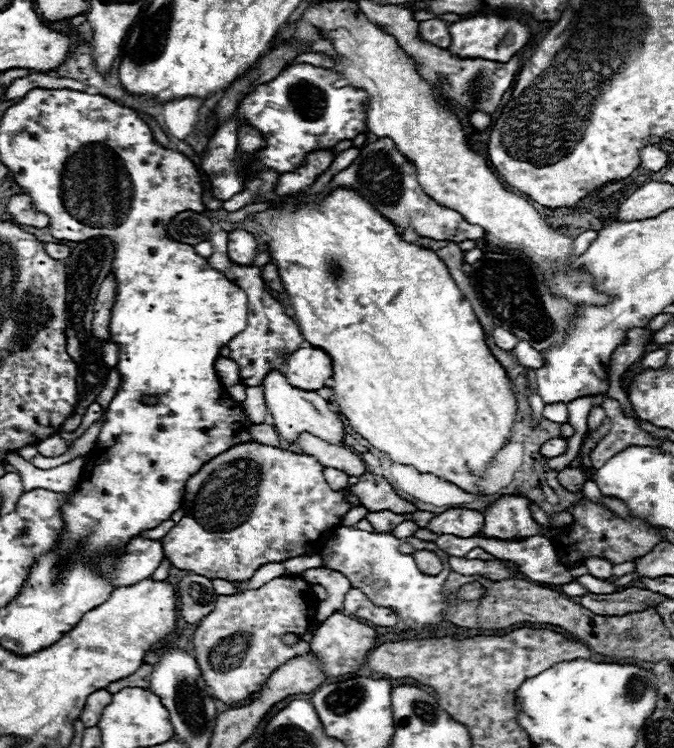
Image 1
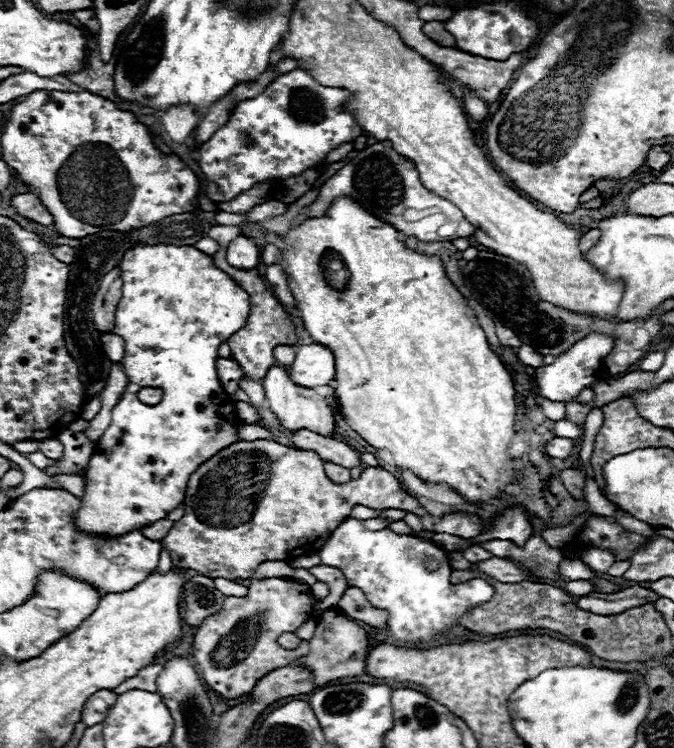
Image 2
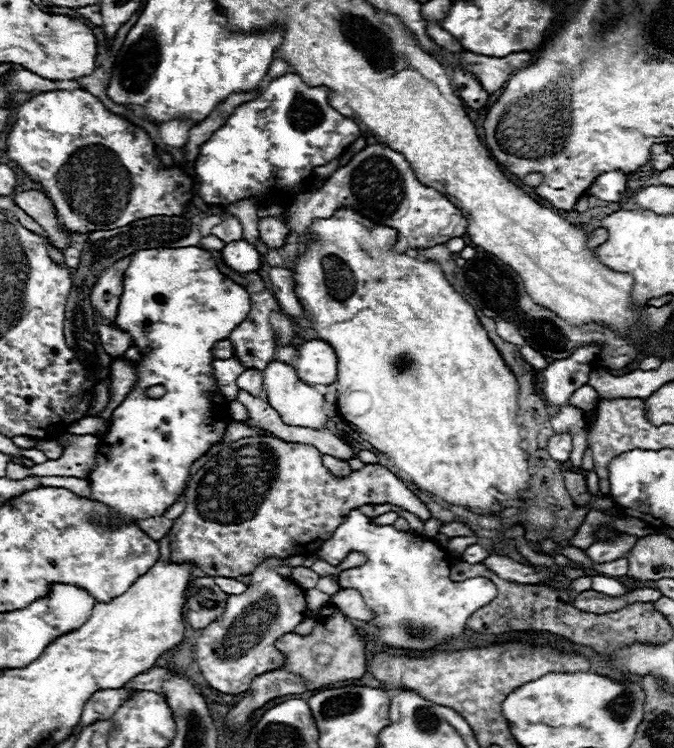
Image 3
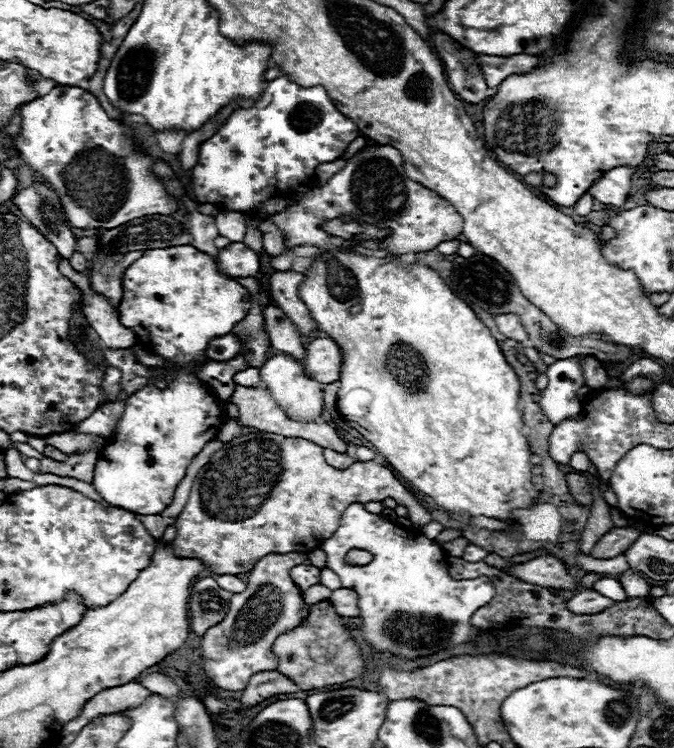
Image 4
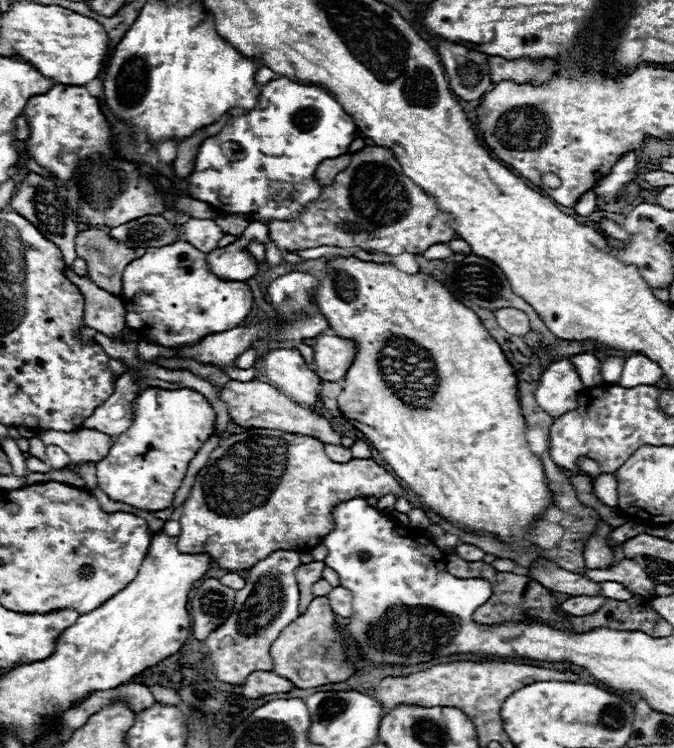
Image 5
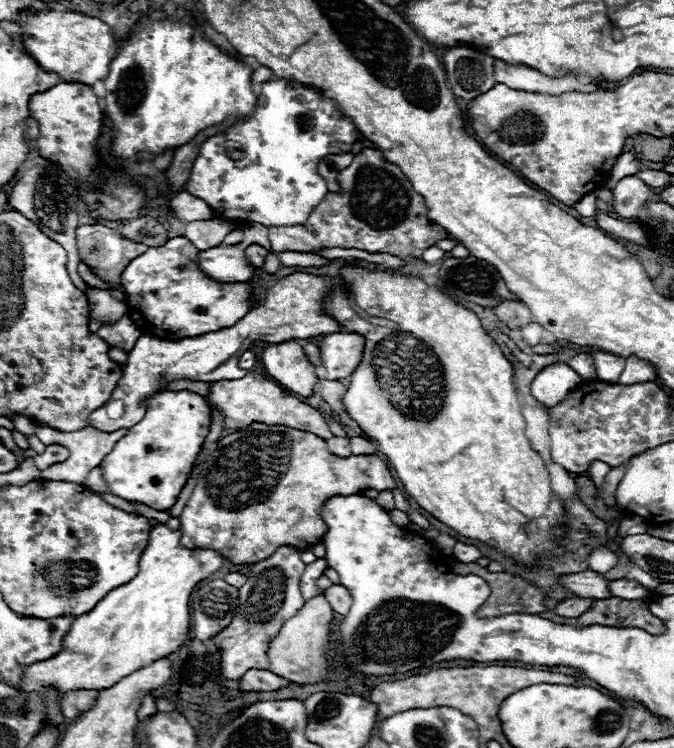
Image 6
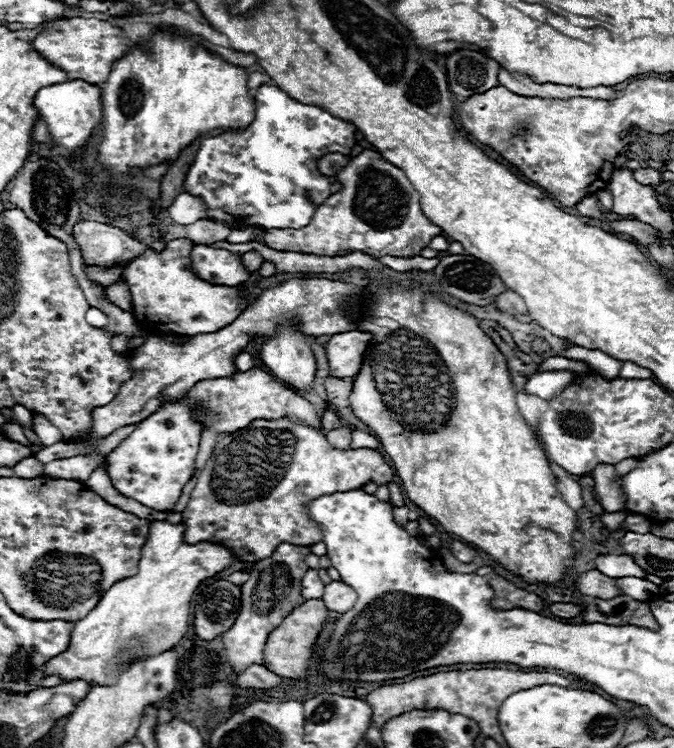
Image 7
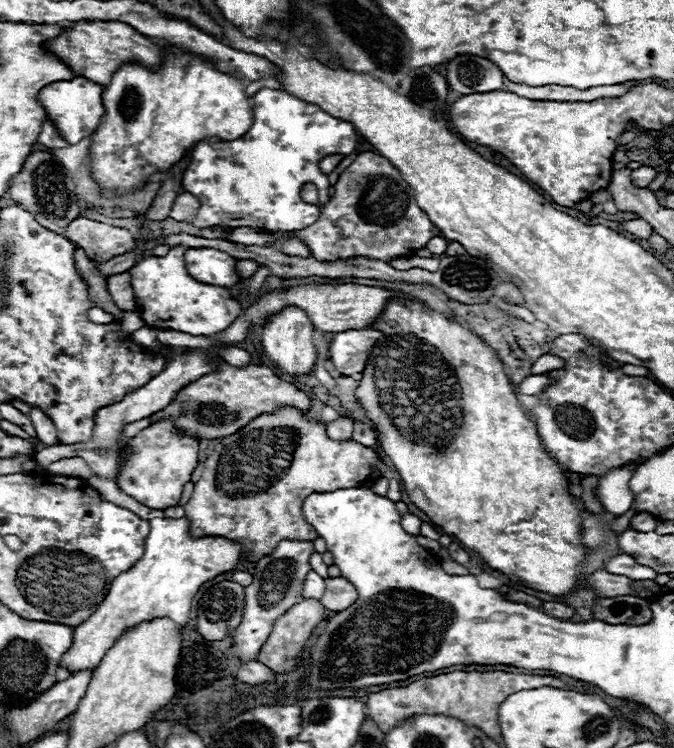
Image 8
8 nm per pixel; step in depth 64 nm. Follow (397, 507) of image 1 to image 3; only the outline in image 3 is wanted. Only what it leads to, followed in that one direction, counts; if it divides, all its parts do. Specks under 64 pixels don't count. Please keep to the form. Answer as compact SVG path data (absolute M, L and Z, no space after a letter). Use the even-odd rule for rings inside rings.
M276 436L242 438L224 444L216 456L212 456L194 476L190 476L186 488L186 510L174 520L170 530L172 560L194 562L208 576L238 578L252 574L254 568L268 556L312 556L320 544L334 534L338 524L342 524L346 512L364 504L394 504L412 512L422 522L430 518L426 504L422 504L386 466L364 464L348 476L334 476L322 464L322 454L314 446L286 442Z

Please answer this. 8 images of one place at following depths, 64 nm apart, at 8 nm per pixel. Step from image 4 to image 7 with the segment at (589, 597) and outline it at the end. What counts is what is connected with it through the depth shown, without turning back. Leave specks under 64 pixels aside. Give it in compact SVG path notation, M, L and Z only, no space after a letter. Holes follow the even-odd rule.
M556 602L556 604L550 604L548 610L554 614L554 616L560 616L560 618L574 618L580 614L580 606L576 604L562 604L562 602Z

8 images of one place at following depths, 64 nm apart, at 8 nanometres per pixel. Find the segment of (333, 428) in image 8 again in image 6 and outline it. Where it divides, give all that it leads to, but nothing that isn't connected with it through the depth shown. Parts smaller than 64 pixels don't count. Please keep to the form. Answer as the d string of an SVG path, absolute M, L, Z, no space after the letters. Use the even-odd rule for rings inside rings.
M332 436L328 440L328 448L330 452L334 452L336 456L350 456L350 438L340 438L340 436Z

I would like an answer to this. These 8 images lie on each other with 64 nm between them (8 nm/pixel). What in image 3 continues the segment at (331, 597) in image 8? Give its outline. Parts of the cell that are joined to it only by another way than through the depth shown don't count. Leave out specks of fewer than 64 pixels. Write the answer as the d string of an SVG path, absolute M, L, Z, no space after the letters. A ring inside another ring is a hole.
M354 588L338 590L336 594L330 596L330 604L334 604L346 618L356 618L356 620L364 620L364 622L372 618L360 592L354 592Z

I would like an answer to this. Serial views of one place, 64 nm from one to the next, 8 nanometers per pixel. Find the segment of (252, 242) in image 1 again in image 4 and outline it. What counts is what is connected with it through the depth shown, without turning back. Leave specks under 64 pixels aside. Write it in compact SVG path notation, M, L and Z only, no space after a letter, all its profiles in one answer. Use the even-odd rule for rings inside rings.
M232 242L222 248L216 264L212 256L192 245L146 250L124 272L120 322L134 330L140 344L158 356L174 364L204 364L208 342L214 336L232 332L232 328L248 316L252 306L250 292L232 278L254 276L258 268L258 254L244 246L244 242ZM190 368L162 372L172 376L168 390L146 386L128 398L118 432L108 438L106 452L102 452L94 470L92 484L100 496L134 514L160 514L172 502L188 464L218 436L224 424L214 392L204 390Z

